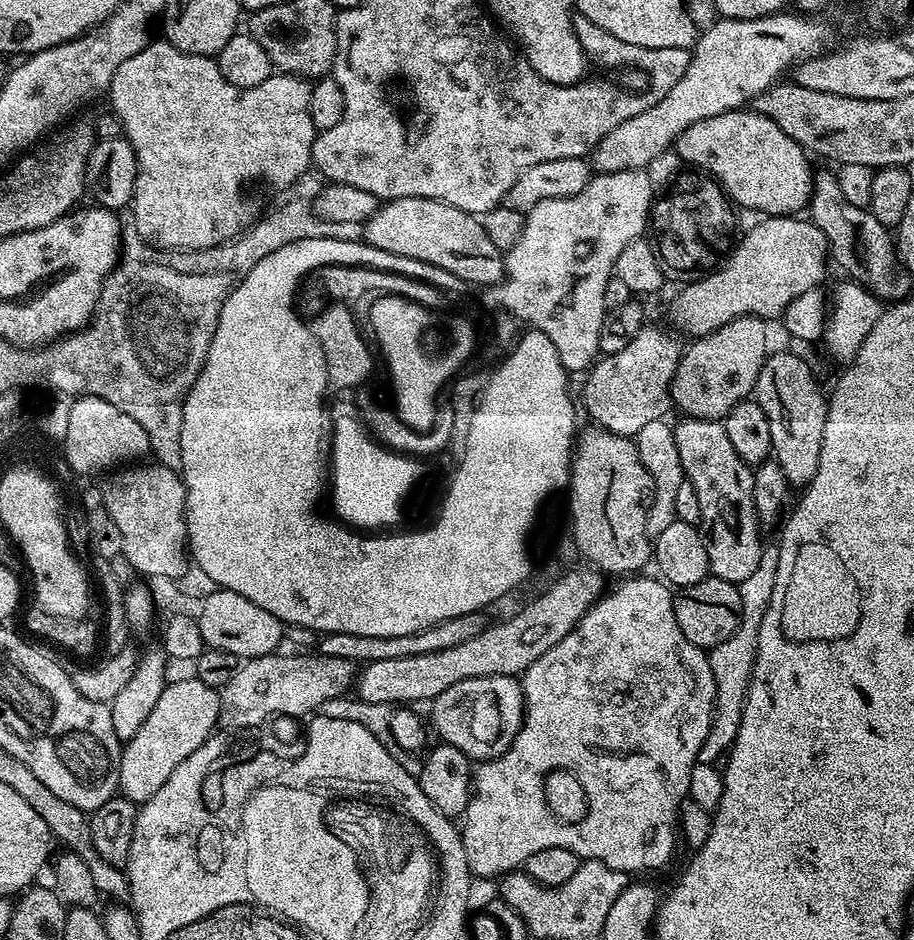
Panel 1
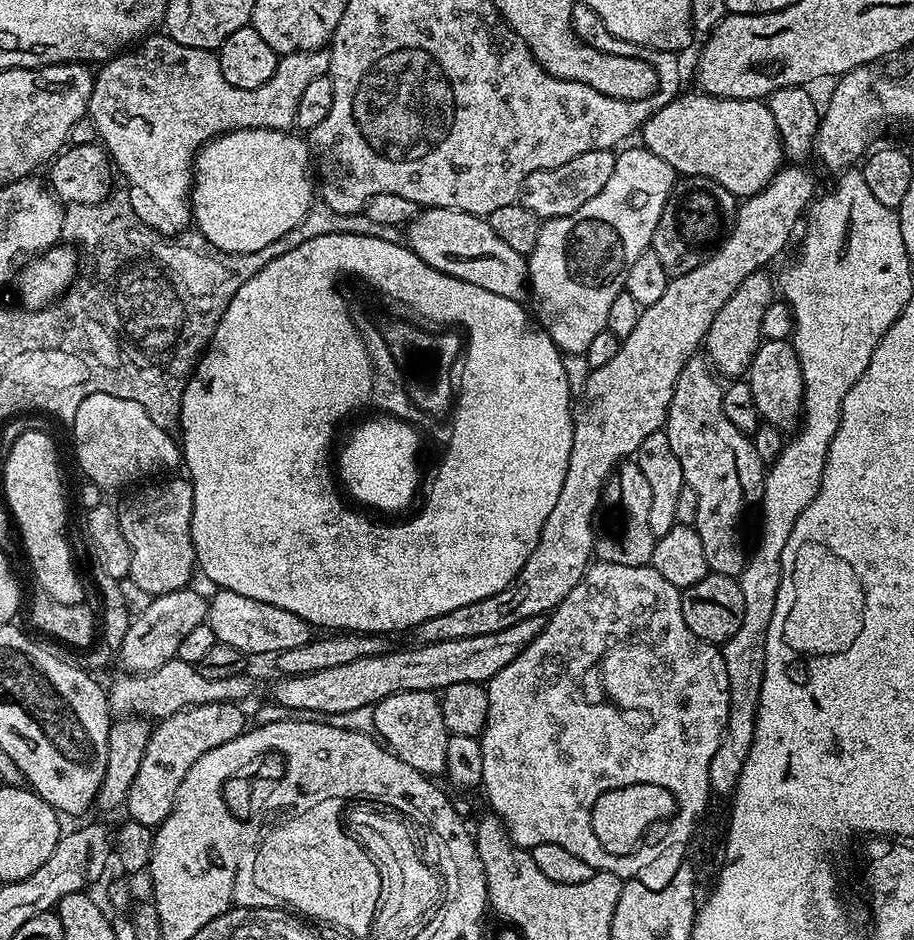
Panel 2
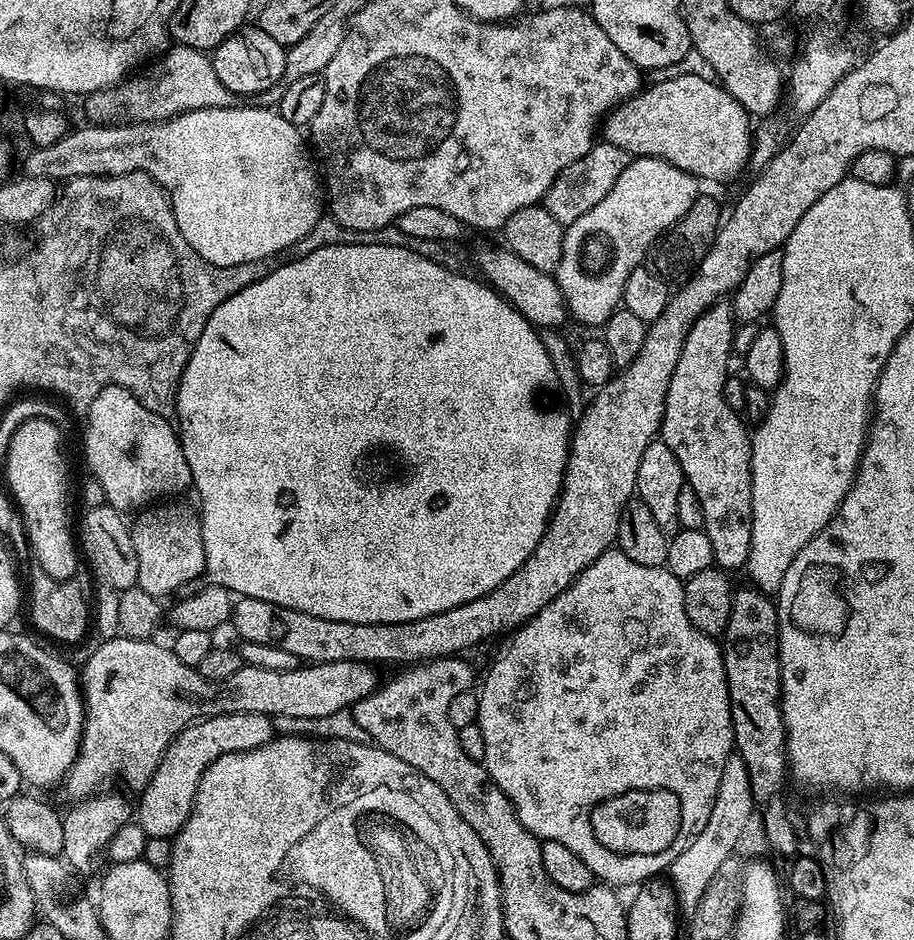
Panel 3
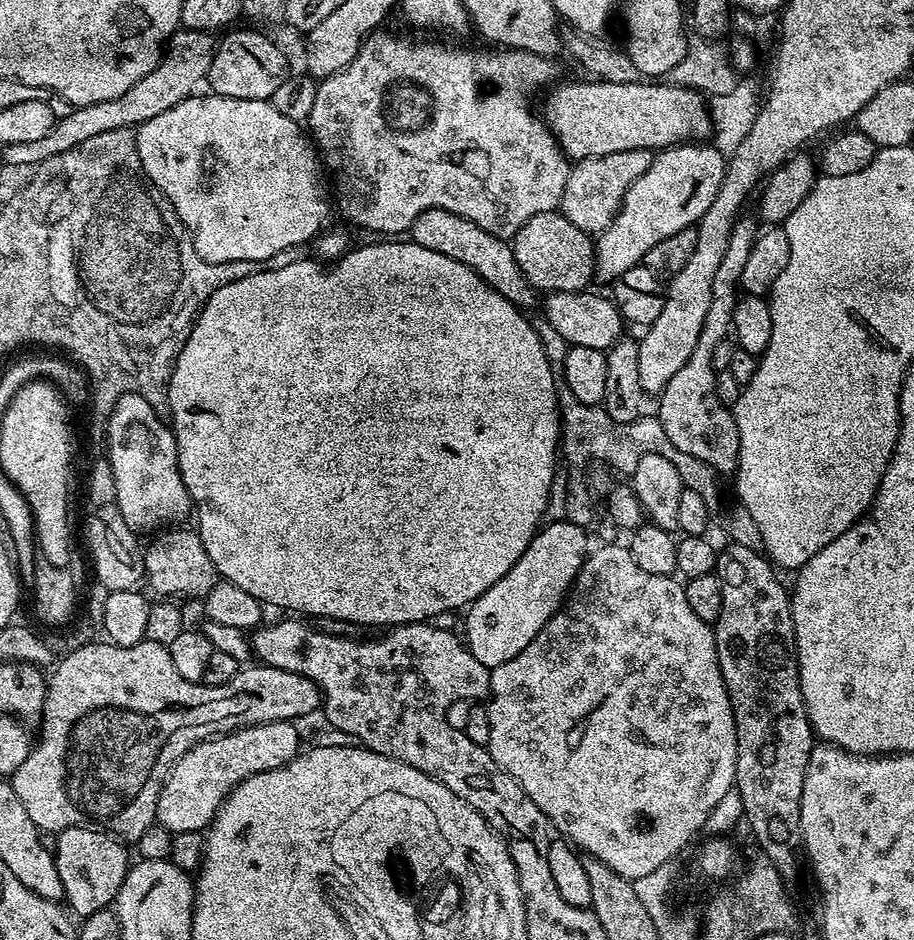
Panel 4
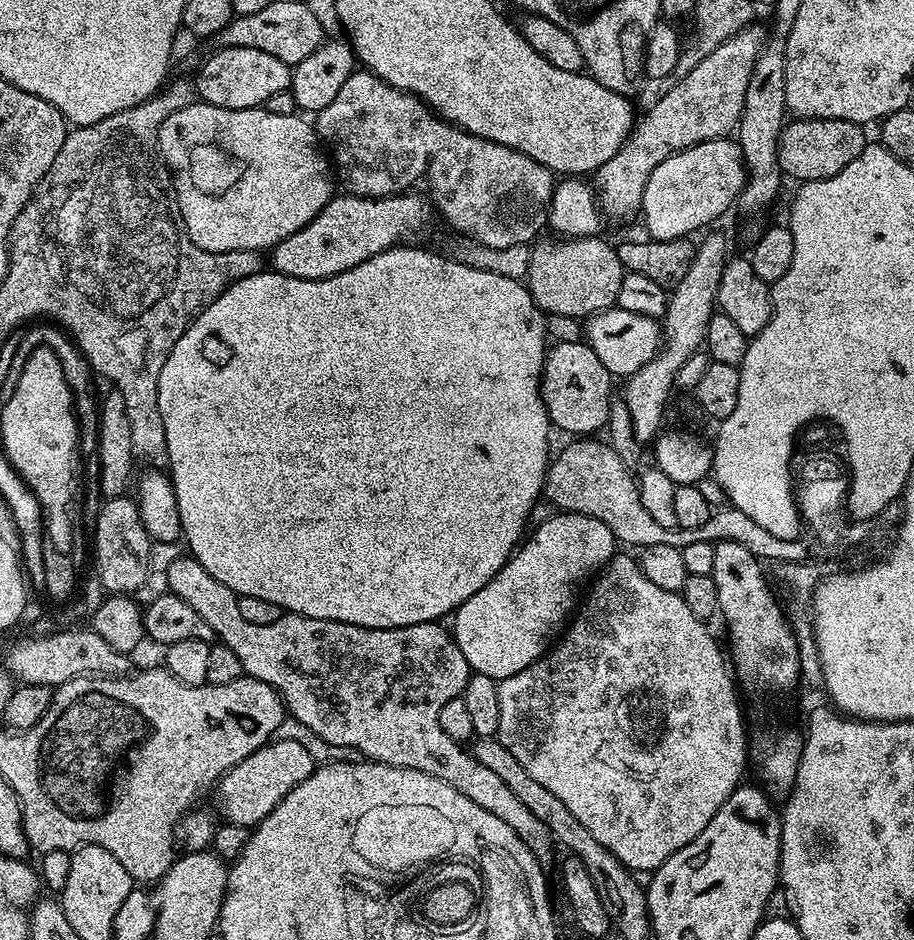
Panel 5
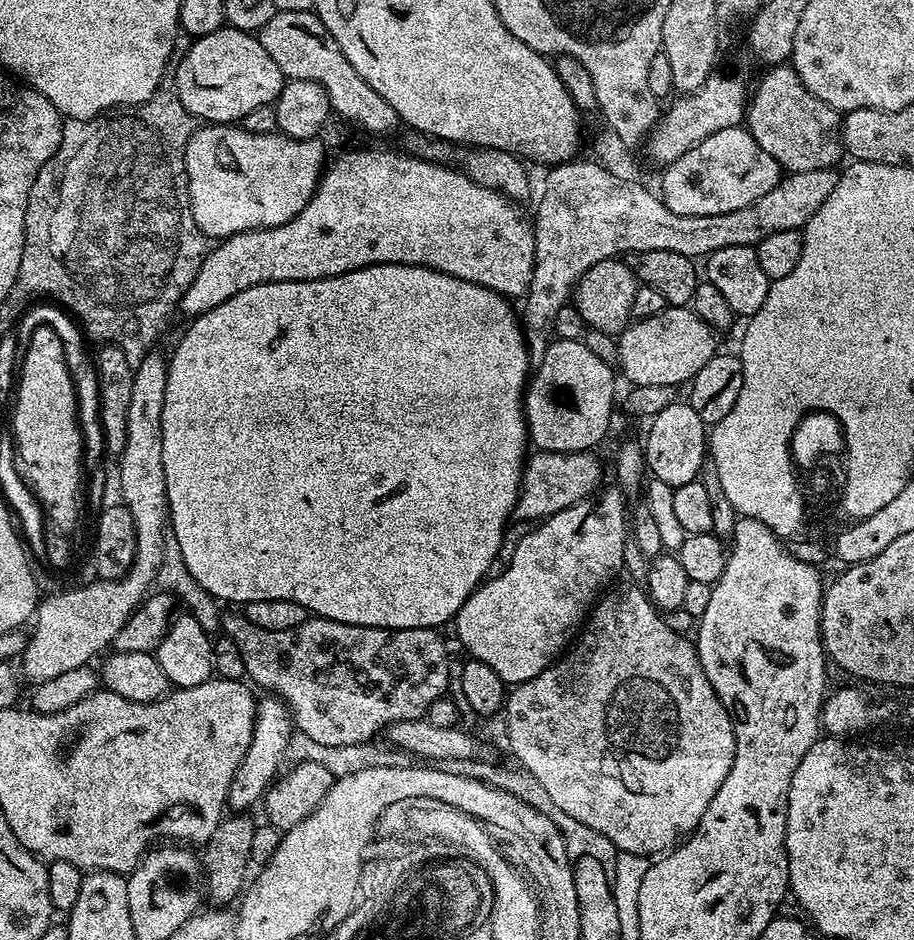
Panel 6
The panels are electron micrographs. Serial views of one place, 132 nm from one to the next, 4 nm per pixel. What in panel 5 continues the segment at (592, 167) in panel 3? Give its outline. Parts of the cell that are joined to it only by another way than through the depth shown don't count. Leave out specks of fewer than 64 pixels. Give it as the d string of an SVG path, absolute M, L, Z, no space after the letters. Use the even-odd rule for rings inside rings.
M752 22L728 41L722 42L713 53L707 54L686 78L653 108L647 109L635 121L626 142L594 174L594 189L599 209L605 217L612 220L628 220L640 212L642 194L646 190L646 182L650 182L650 174L654 174L657 166L662 166L666 158L676 152L686 150L695 144L707 140L722 140L737 131L742 114L742 106L746 102L746 86L750 82L750 70L758 58L766 39L765 29Z

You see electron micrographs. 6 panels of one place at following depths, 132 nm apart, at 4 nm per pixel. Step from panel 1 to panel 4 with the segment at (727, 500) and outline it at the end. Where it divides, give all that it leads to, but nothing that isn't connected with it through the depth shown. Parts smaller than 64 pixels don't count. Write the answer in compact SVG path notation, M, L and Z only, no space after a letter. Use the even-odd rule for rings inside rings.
M741 218L734 222L734 230L730 230L730 242L726 246L726 254L718 271L714 273L714 290L710 294L710 307L706 313L706 322L702 322L702 334L698 334L698 346L694 346L694 354L686 358L686 366L666 382L666 386L658 393L660 410L658 417L667 437L678 450L701 459L718 474L735 473L740 449L738 426L732 417L732 409L723 404L716 393L717 370L712 366L714 348L720 340L729 339L732 330L734 306L742 295L740 279L742 269L750 258L750 250L754 250L756 237L762 228L755 219Z

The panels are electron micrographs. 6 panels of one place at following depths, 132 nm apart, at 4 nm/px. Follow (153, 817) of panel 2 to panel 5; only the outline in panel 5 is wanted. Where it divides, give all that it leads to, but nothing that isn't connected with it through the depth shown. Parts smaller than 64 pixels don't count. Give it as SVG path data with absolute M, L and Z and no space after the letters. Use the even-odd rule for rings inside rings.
M273 738L258 750L254 750L250 758L242 758L238 766L234 766L225 776L220 777L214 788L216 800L220 803L219 815L229 824L237 824L251 830L264 821L266 814L270 814L274 806L278 806L282 798L286 798L286 794L294 790L294 786L306 782L306 778L310 778L310 774L317 767L317 761L312 759L306 746Z

